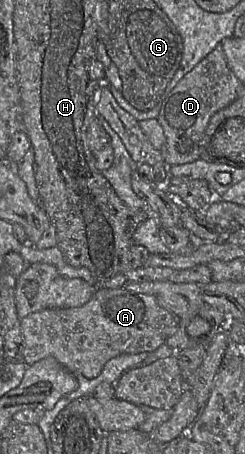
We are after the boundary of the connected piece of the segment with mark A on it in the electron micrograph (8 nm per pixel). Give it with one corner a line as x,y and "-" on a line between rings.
97,287
90,300
82,306
68,309
44,309
22,318
20,325
23,338
23,361
31,365
51,356
73,374
94,378
112,358
122,354
156,350
177,331
179,320
178,316
160,306
152,295
137,293
124,287

